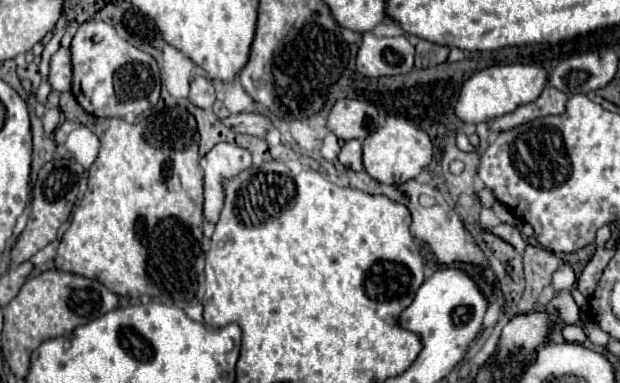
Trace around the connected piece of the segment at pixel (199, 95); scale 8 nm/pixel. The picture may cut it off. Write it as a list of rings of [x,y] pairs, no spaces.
[[[196,76],[190,84],[190,102],[198,108],[210,108],[216,100],[216,92],[212,86],[212,80],[204,78],[204,76]]]

